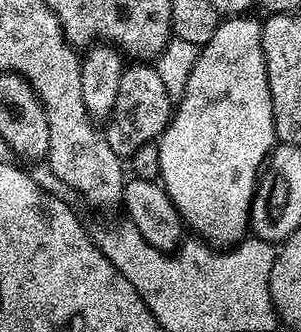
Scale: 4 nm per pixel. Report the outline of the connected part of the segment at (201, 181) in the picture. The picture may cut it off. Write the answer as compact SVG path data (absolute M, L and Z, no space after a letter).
M228 16L223 19L218 28L218 32L214 32L214 36L210 36L210 40L205 46L200 47L200 55L198 60L194 64L194 72L190 72L190 80L186 80L186 92L184 97L179 99L175 103L174 113L172 115L172 121L168 127L165 128L163 134L160 135L158 139L158 145L160 148L159 155L161 157L162 168L160 169L159 181L164 184L169 184L168 182L188 182L188 186L192 190L200 190L200 234L199 237L203 241L217 247L217 248L231 248L236 245L237 242L243 242L246 235L250 230L250 219L252 217L252 199L256 197L256 188L258 185L258 179L262 174L262 167L267 163L270 156L267 154L260 154L260 57L264 55L262 52L262 22L258 17L252 18L253 16Z

